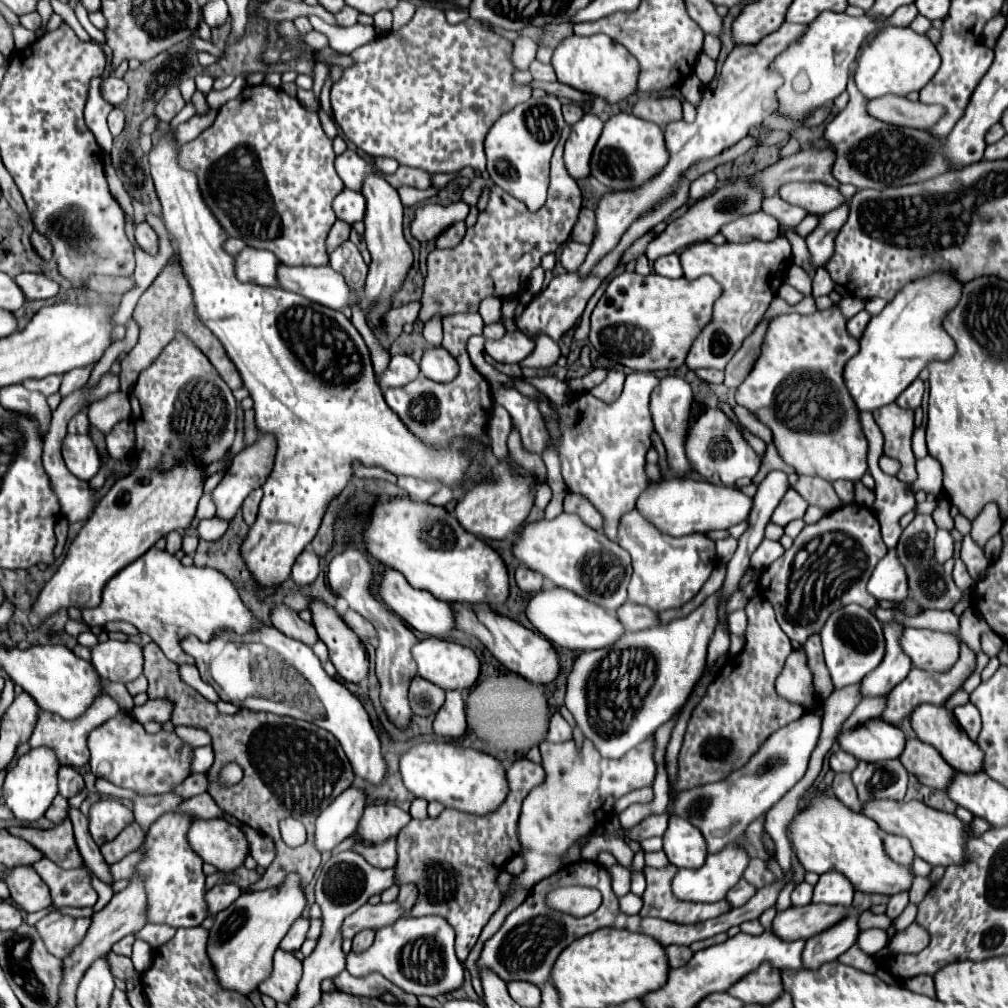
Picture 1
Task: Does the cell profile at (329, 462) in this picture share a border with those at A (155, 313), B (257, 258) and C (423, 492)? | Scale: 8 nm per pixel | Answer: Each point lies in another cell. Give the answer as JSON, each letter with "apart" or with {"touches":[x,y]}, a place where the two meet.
{"A":{"touches":[203,323]},"B":{"touches":[248,282]},"C":{"touches":[421,478]}}

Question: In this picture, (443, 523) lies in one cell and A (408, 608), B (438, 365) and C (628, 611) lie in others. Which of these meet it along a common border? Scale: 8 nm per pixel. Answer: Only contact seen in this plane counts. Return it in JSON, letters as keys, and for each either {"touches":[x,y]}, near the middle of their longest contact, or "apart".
{"A":{"touches":[418,587]},"B":"apart","C":"apart"}

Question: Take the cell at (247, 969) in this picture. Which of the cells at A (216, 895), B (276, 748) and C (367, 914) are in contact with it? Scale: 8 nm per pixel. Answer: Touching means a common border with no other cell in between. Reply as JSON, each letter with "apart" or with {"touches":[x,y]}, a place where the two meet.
{"A":{"touches":[229,905]},"B":{"touches":[279,883]},"C":"apart"}

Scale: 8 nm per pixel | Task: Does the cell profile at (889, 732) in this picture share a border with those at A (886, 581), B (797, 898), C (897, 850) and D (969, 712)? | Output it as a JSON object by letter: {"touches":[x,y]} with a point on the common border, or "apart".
{"A":"apart","B":"apart","C":"apart","D":"apart"}

